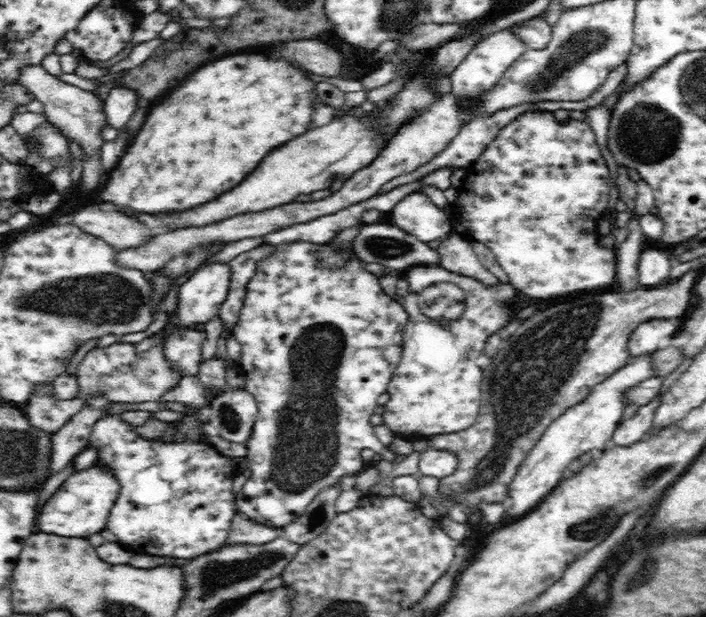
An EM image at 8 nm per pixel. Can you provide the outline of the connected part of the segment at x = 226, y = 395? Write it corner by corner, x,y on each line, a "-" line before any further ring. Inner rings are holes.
227,389
211,400
208,430
230,442
245,443
257,420
257,402
245,389

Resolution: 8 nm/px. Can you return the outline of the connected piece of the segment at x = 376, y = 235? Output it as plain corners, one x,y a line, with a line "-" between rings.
389,221
366,223
362,226
354,240
354,252
369,265
373,262
382,264
400,274
416,264
440,264
437,250
432,250
427,242
420,242
415,236
404,232

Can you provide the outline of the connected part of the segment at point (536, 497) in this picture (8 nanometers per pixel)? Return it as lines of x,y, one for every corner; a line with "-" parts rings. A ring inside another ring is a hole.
652,354
634,358
630,364
614,372
607,380
590,388
584,400
572,405
557,420
550,423
513,476
510,500
506,504
502,522
522,516
530,512
536,504
540,504
548,496
548,492
552,492
552,488
558,486
564,470
575,466
580,456
588,456
588,452
594,454
603,451
606,442
613,437
613,432
619,426
623,410
628,405
626,394
640,383
646,383
647,380
656,377
655,370
652,365

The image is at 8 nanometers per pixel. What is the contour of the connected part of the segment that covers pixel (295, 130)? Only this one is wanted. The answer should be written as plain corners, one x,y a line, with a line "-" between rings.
238,54
236,56
228,56
222,60
216,60
212,64
206,64
204,68
200,68
200,72
194,72
192,76
188,76
188,80
184,80
178,88
174,88
168,98
154,106
150,110
150,114
146,116
146,122
142,124
140,132
136,134
136,138
132,140
132,146
126,150
126,154
120,158
116,170
110,176
110,182
104,186
100,198
104,202
114,202
118,206
128,206
136,212
142,214
156,214
156,212
182,212
182,210
190,210
198,204
206,204
210,200
216,200
220,194
232,190
234,186
238,186
258,164
260,160
276,146
282,146
284,142
304,134
312,122
312,112
314,112
314,100
316,100
316,84
300,70
300,66
290,64
282,58
270,58
266,54

